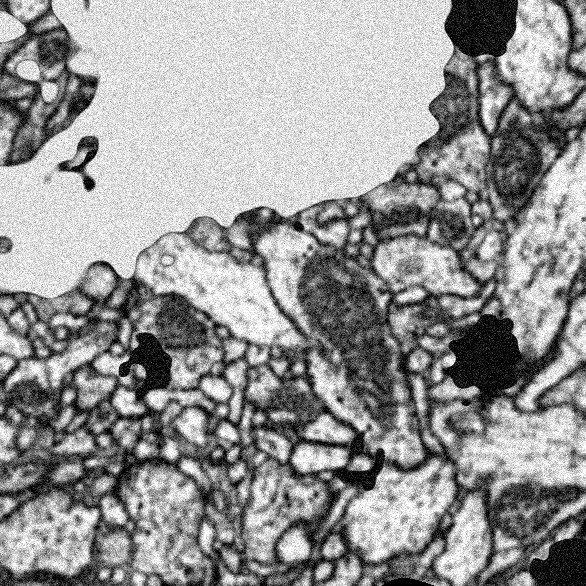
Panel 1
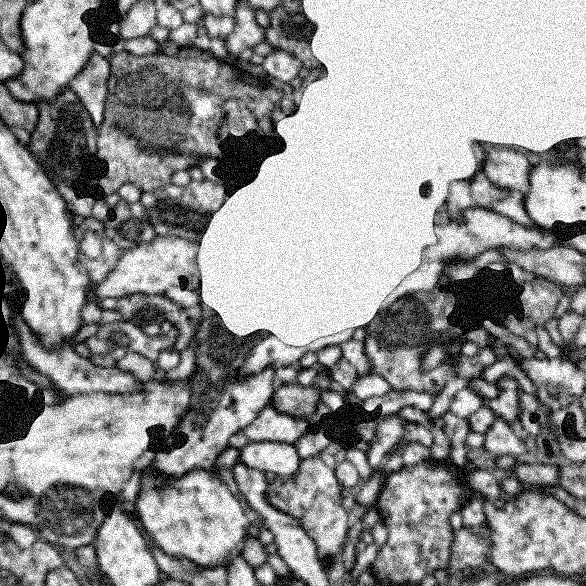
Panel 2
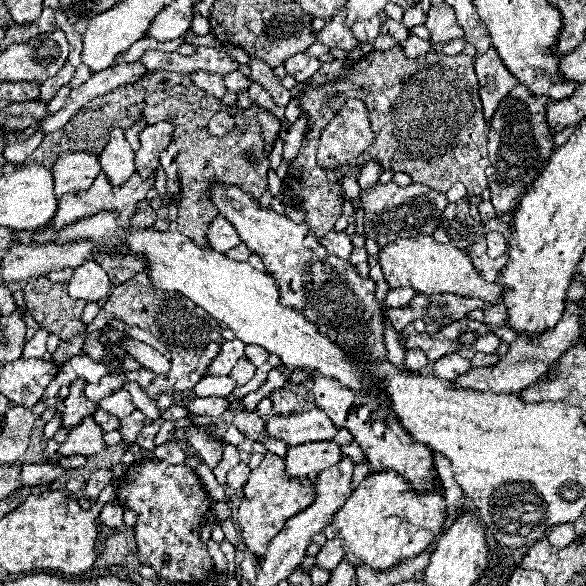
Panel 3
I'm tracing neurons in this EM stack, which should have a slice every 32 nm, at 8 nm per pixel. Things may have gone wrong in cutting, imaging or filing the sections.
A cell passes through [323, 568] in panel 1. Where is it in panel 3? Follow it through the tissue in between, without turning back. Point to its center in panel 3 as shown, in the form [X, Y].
[319, 577]

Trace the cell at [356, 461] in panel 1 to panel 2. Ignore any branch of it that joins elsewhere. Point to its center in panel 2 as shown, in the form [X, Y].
[226, 460]

